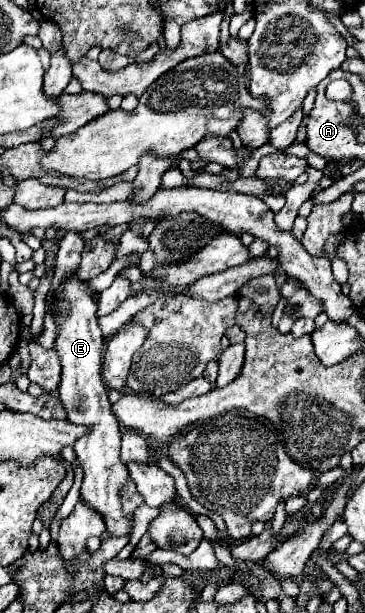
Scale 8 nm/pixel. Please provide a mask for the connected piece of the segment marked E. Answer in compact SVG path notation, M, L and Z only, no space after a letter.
M75 273L69 275L53 293L51 315L57 323L55 351L61 359L61 381L59 381L59 399L67 411L67 419L77 425L89 425L91 433L81 437L75 443L77 461L83 467L83 485L81 485L81 501L95 511L99 511L105 519L107 531L115 537L133 533L133 519L125 521L121 513L121 483L129 477L125 463L119 459L121 431L119 421L111 411L111 403L107 399L107 387L101 381L101 353L103 353L103 333L97 325L97 301L95 291L89 289L85 281L81 281Z

